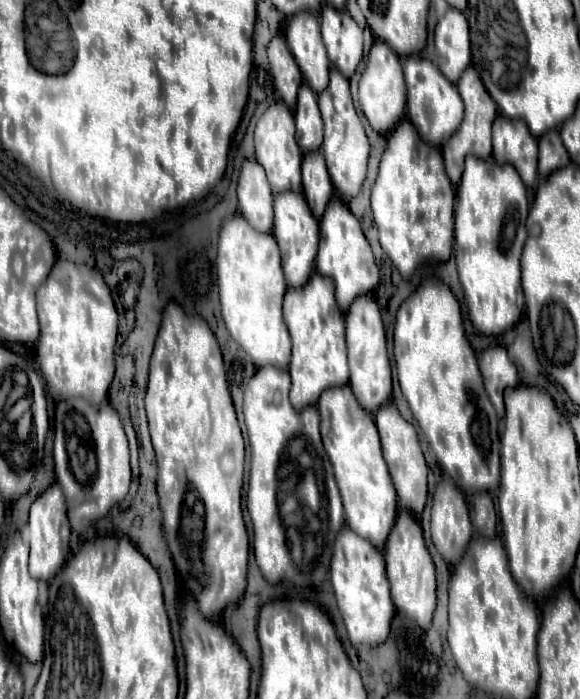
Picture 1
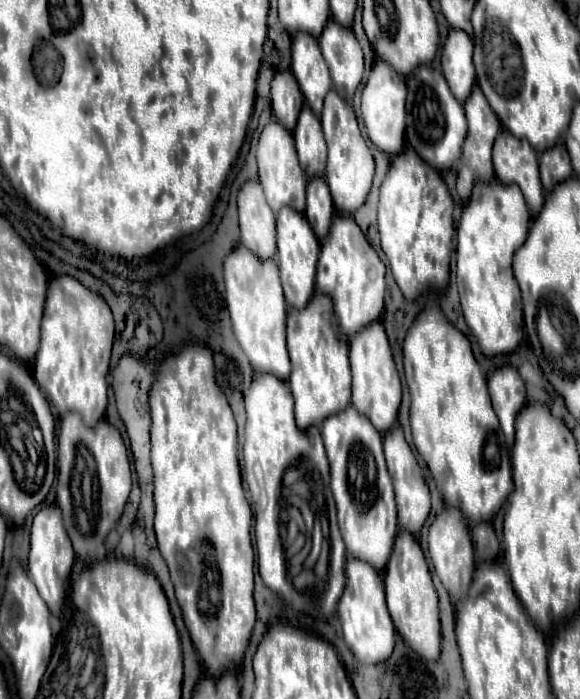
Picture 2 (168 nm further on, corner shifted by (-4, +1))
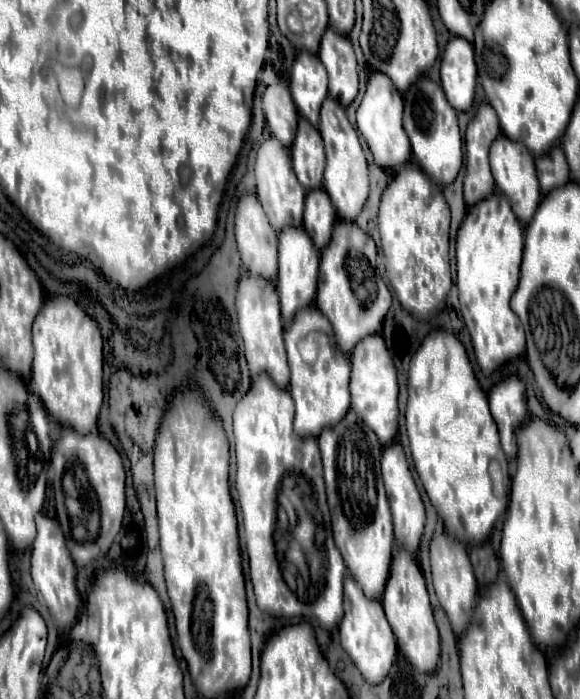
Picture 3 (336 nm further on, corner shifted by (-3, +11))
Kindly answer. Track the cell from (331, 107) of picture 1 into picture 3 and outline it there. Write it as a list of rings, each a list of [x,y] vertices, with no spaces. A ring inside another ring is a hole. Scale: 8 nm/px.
[[[327,97],[323,101],[321,107],[321,125],[319,125],[321,137],[325,141],[325,153],[327,153],[327,165],[325,165],[325,175],[323,175],[323,187],[329,193],[337,215],[345,221],[353,221],[363,203],[367,201],[367,193],[369,193],[369,165],[365,159],[365,153],[361,149],[359,143],[359,135],[355,131],[355,127],[349,123],[347,115],[345,115],[345,107],[333,99]]]

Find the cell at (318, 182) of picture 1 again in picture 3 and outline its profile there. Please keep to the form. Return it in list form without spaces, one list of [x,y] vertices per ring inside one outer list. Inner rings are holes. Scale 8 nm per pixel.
[[[323,187],[307,191],[305,197],[305,217],[303,217],[303,227],[313,239],[317,249],[323,249],[329,239],[331,239],[331,229],[335,221],[335,209],[333,203],[329,201],[329,195],[325,193]]]

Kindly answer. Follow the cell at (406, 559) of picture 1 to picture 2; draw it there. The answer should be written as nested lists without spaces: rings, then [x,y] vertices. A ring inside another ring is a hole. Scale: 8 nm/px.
[[[402,531],[394,543],[390,563],[384,571],[384,589],[390,617],[394,621],[400,637],[426,661],[436,661],[440,657],[440,621],[438,621],[438,597],[432,585],[432,577],[418,541]]]

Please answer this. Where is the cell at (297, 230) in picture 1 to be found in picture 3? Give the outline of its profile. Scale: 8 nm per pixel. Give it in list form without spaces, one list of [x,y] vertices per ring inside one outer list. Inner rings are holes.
[[[285,227],[279,231],[279,273],[277,273],[277,293],[281,301],[281,315],[285,321],[301,309],[301,305],[313,303],[313,293],[317,291],[319,279],[319,251],[303,227]]]

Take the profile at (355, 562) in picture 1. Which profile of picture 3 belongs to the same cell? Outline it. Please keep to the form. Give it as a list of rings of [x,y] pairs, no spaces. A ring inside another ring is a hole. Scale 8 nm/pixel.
[[[349,575],[345,577],[345,597],[343,597],[345,615],[339,623],[339,635],[341,635],[341,647],[347,651],[347,655],[353,659],[355,667],[363,673],[363,677],[369,683],[379,683],[387,677],[395,655],[397,655],[397,643],[395,635],[385,619],[383,605],[377,599],[365,597],[363,589],[357,585],[357,581]]]

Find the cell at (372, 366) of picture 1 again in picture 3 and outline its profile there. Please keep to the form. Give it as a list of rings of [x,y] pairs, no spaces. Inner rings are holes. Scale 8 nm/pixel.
[[[379,333],[361,339],[351,353],[351,409],[373,429],[383,445],[389,445],[397,437],[397,369]]]

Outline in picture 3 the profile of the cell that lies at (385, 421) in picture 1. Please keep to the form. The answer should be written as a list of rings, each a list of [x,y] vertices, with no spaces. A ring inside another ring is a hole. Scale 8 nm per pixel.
[[[391,443],[391,445],[387,445],[383,449],[381,471],[383,471],[385,489],[389,493],[389,505],[391,505],[391,513],[393,513],[393,525],[395,525],[397,545],[401,545],[407,551],[415,553],[417,547],[419,547],[423,525],[425,525],[425,507],[423,507],[423,501],[421,501],[419,489],[417,489],[417,485],[413,481],[413,475],[409,471],[409,463],[407,463],[407,457],[403,453],[403,447],[399,443]]]

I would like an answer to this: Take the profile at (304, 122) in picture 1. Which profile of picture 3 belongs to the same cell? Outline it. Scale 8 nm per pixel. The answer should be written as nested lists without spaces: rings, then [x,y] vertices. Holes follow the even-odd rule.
[[[299,117],[297,137],[291,145],[291,157],[293,157],[293,169],[301,185],[307,191],[321,187],[321,177],[325,169],[323,141],[319,129],[313,127],[305,117]]]

